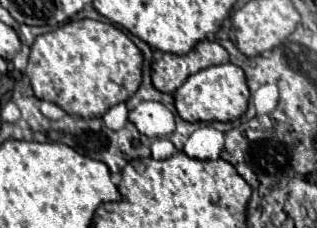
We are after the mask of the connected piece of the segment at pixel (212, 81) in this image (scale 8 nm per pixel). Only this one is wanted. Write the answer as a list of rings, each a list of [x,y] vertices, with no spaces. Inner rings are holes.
[[[223,63],[223,65],[213,65],[207,69],[197,71],[191,75],[175,93],[175,107],[181,119],[189,123],[197,121],[237,121],[245,115],[247,111],[247,101],[249,101],[249,89],[245,83],[245,73],[241,67],[233,63]]]

